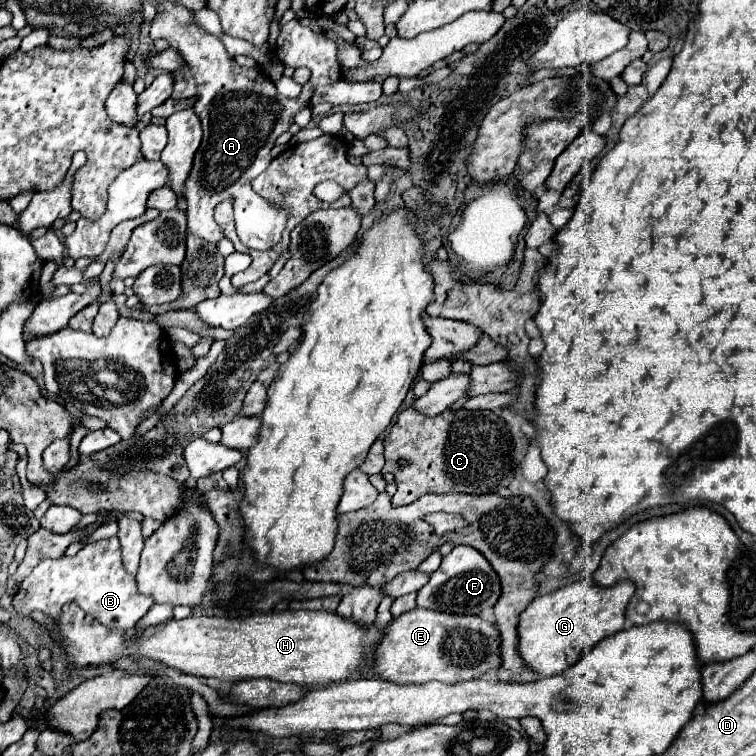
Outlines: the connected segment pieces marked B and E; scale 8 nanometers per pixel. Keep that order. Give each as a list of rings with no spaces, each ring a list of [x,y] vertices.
[[[117,538],[87,542],[73,558],[63,556],[59,560],[39,562],[33,568],[33,572],[21,582],[19,592],[13,596],[13,606],[17,612],[27,616],[31,610],[41,610],[49,614],[53,620],[61,616],[61,608],[67,602],[77,602],[81,610],[91,614],[97,622],[121,632],[131,630],[155,604],[153,598],[137,592],[135,576],[129,576],[125,572]]]
[[[423,608],[393,618],[375,652],[375,672],[397,684],[431,680],[455,684],[481,678],[485,672],[497,670],[497,664],[501,664],[501,634],[495,622],[487,622],[481,616],[453,616]]]

